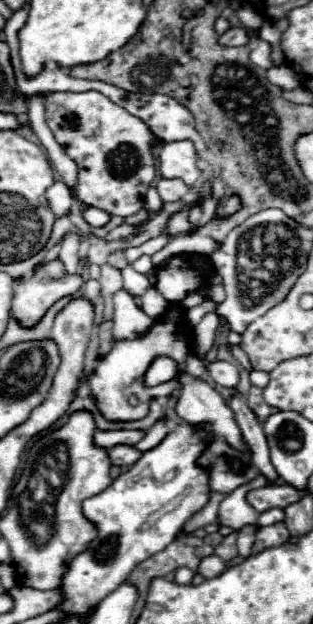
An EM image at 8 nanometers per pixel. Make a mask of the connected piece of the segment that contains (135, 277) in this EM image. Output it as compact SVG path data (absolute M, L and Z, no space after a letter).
M127 264L125 268L121 268L121 274L123 274L123 286L125 286L125 290L129 294L133 294L133 296L141 296L151 286L149 276L135 272L131 268L131 264Z

